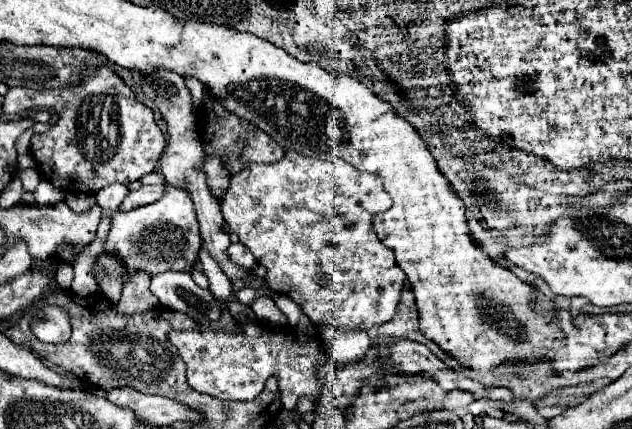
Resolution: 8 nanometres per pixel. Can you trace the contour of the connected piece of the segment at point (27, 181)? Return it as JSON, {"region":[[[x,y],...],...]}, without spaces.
{"region":[[[28,168],[19,172],[23,188],[34,191],[36,186],[43,180],[42,174],[36,168]]]}

